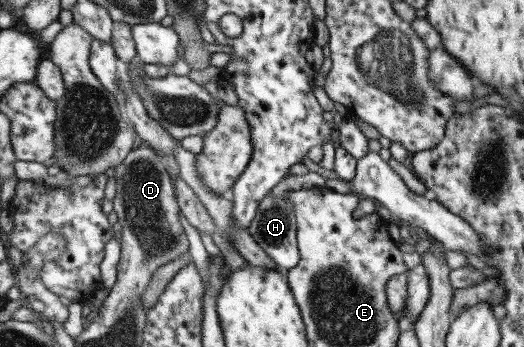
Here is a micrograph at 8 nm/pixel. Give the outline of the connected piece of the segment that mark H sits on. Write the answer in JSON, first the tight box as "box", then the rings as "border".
{"box":[249,192,301,270],"border":[[[270,192],[262,199],[256,217],[254,217],[254,221],[252,221],[252,225],[249,228],[250,235],[256,239],[256,242],[268,253],[268,256],[283,270],[290,270],[300,262],[301,254],[297,230],[296,207],[294,207],[294,203],[288,199],[286,193],[278,196],[274,192]]]}

